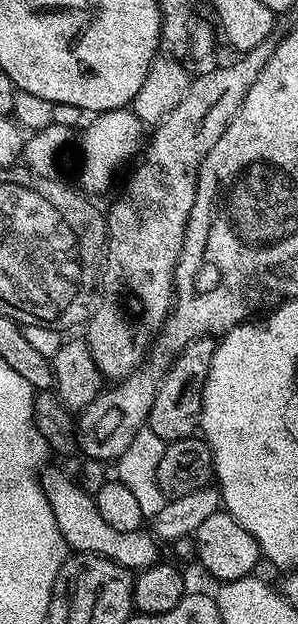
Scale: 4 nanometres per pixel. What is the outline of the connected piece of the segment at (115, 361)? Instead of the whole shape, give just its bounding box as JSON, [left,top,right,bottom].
[84,39,275,383]

